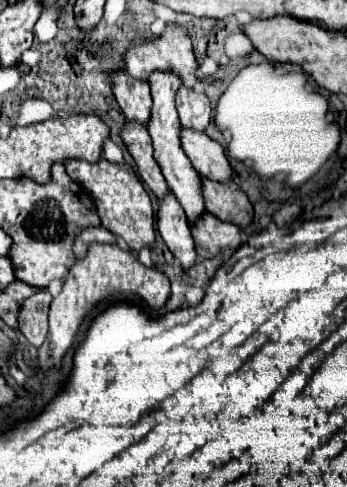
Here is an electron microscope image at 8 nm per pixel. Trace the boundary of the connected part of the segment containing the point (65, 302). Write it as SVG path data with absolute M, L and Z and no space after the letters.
M90 244L84 258L80 258L64 280L62 292L50 304L50 342L54 344L54 362L60 364L66 350L72 346L74 336L86 318L86 314L108 296L140 296L150 308L162 308L170 294L168 278L152 268L146 268L130 250L122 250L116 244Z

